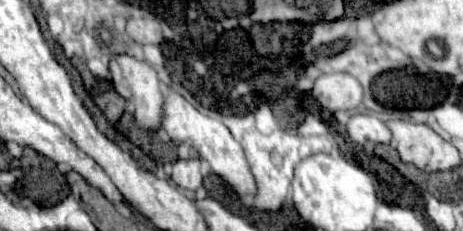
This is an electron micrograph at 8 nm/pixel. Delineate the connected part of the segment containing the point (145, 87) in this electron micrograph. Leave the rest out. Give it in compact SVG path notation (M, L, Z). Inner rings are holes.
M112 55L110 75L114 89L134 103L136 123L146 129L160 127L162 87L156 71L132 55Z

